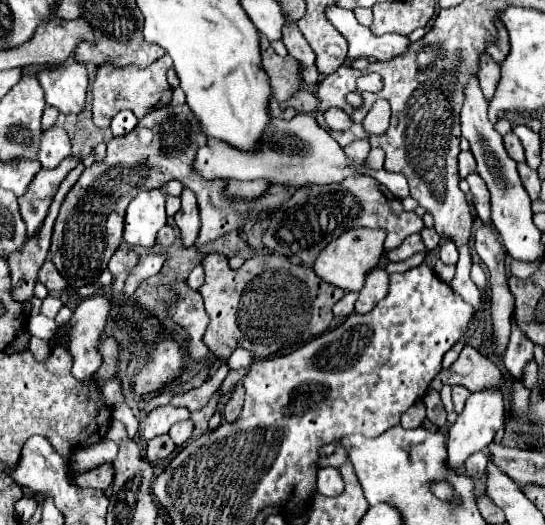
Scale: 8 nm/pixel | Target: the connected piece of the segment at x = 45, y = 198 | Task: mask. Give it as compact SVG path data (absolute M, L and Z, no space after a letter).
M70 154L68 158L64 158L64 162L60 162L60 166L56 166L52 170L40 170L40 174L36 174L36 178L32 180L32 186L28 186L28 194L18 198L20 214L27 226L28 237L36 235L48 214L48 208L52 204L52 198L54 198L60 182L80 162L82 162L82 156Z

